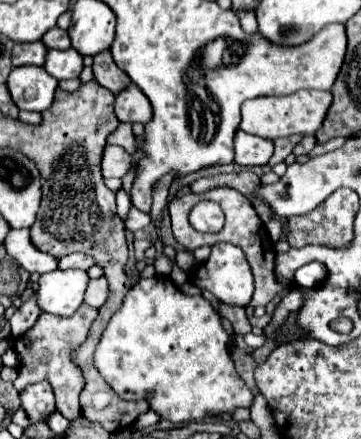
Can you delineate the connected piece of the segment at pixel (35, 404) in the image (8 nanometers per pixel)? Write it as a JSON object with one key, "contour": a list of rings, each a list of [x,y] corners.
{"contour":[[[40,382],[24,388],[20,392],[20,400],[30,422],[46,420],[46,416],[54,412],[54,394],[48,382]]]}

